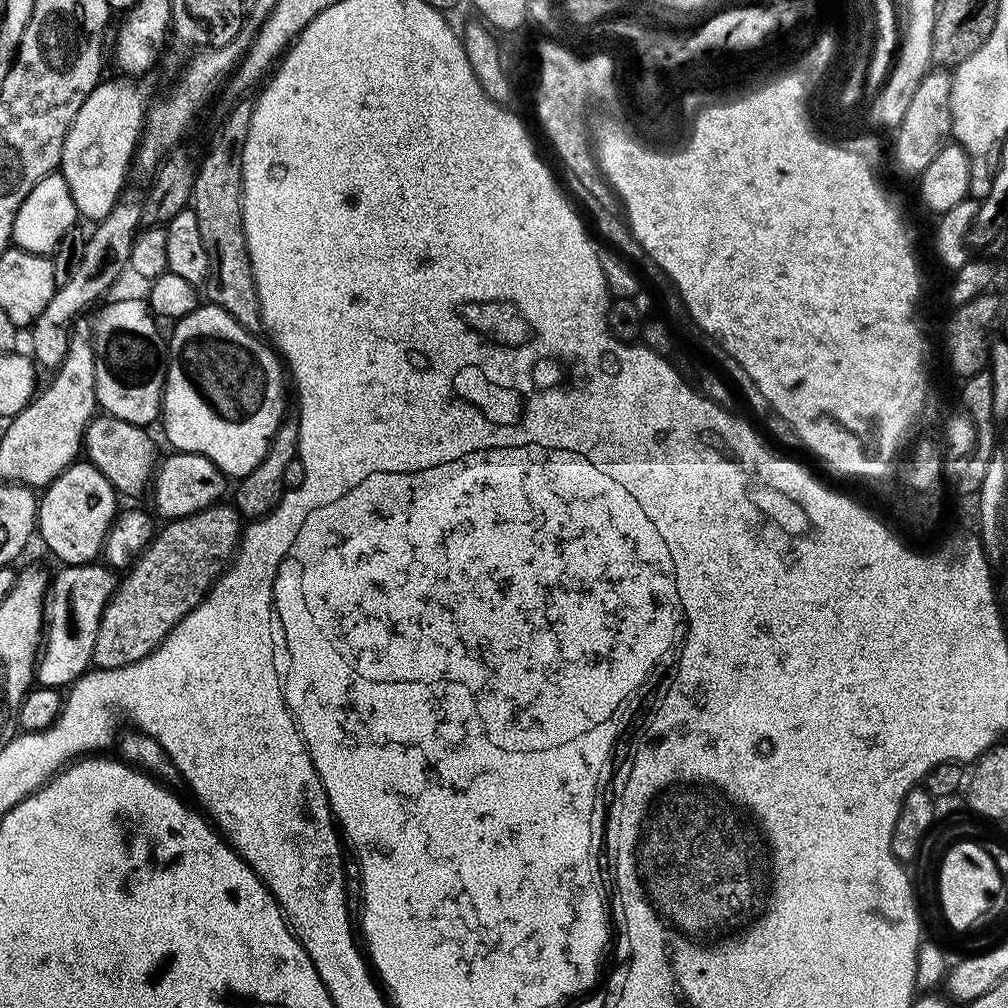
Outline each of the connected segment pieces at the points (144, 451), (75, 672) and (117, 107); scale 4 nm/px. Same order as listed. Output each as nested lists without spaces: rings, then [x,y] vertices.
[[[97,414],[84,431],[83,455],[112,483],[121,497],[145,495],[158,467],[156,444],[147,427],[131,424],[117,416]]]
[[[100,562],[69,564],[51,577],[46,597],[46,627],[42,651],[36,661],[34,680],[46,688],[67,689],[79,680],[92,664],[94,638],[98,638],[98,622],[104,608],[116,593],[118,576],[113,569]]]
[[[126,78],[120,80],[102,80],[96,88],[87,96],[82,104],[70,130],[67,131],[63,142],[62,158],[60,159],[59,173],[66,178],[66,184],[70,189],[71,198],[77,213],[84,219],[99,222],[104,220],[110,210],[113,209],[125,189],[126,172],[130,160],[134,158],[139,141],[142,136],[143,123],[146,119],[146,103],[133,85],[133,81]]]

